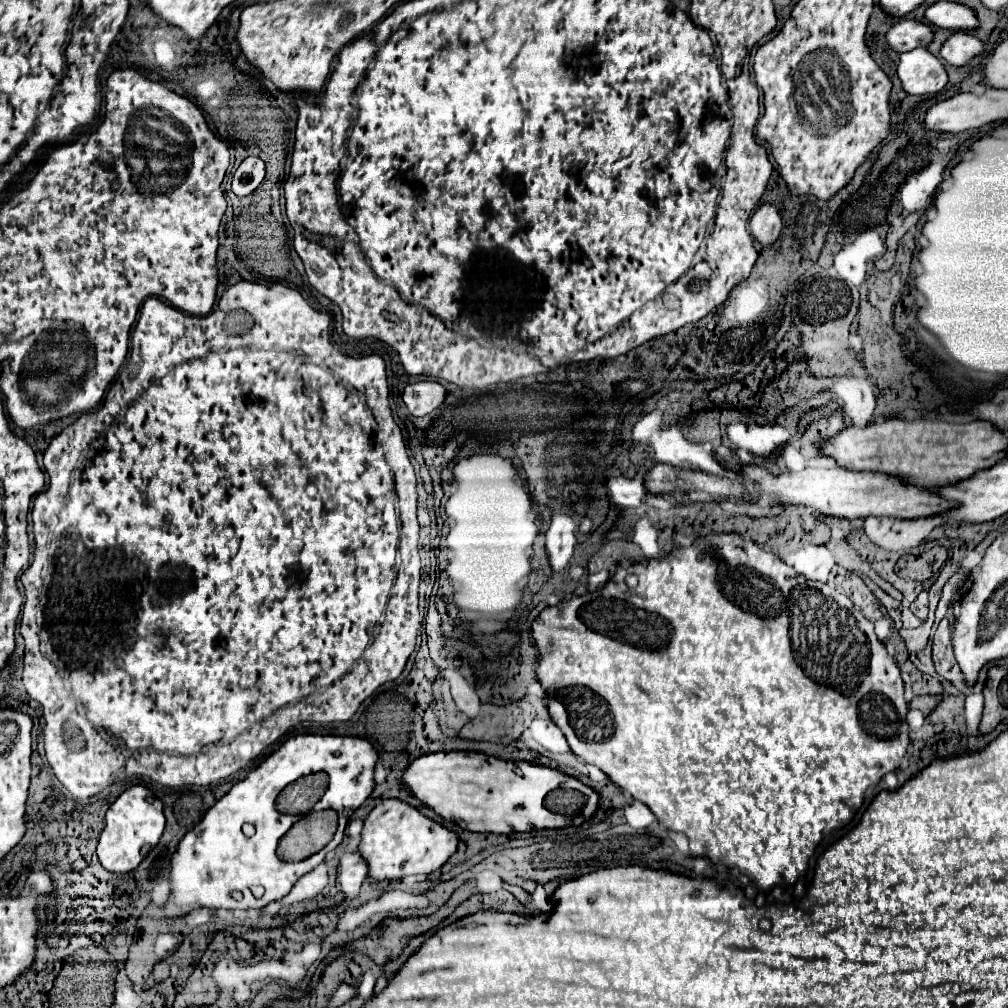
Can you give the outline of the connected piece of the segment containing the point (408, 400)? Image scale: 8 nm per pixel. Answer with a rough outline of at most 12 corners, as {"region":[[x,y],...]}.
{"region":[[414,382],[404,388],[410,414],[426,416],[444,402],[438,382]]}

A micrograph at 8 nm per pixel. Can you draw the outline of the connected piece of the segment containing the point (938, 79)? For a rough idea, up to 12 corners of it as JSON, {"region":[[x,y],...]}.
{"region":[[926,48],[900,54],[908,94],[936,94],[948,82]]}

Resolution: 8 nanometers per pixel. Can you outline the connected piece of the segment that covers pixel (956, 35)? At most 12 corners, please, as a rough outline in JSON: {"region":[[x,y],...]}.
{"region":[[952,32],[940,56],[964,66],[984,46],[972,32]]}

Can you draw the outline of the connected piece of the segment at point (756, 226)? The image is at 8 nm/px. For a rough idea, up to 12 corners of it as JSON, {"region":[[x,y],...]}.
{"region":[[764,202],[750,218],[750,234],[770,246],[782,230],[780,208]]}

